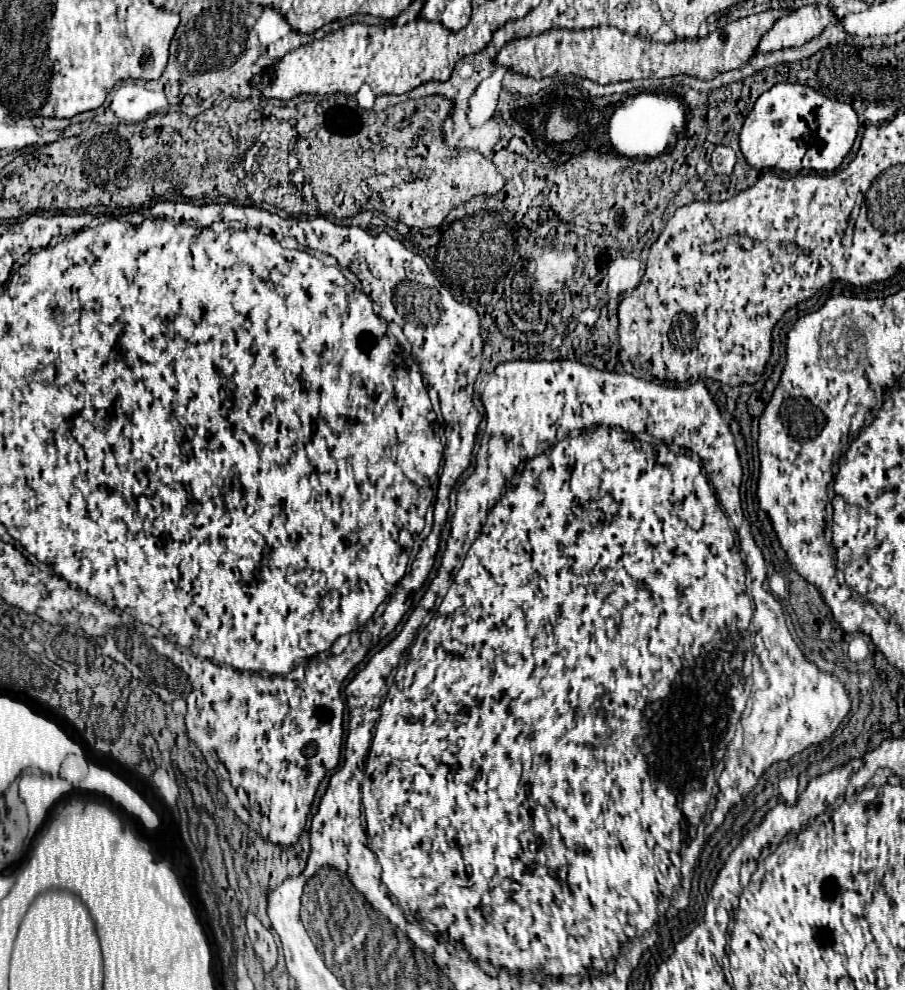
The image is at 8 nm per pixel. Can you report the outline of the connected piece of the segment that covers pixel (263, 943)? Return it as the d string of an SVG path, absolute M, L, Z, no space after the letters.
M247 914L247 934L251 938L251 944L261 958L263 970L271 972L277 962L277 944L273 940L273 934L269 928L265 928L255 914Z

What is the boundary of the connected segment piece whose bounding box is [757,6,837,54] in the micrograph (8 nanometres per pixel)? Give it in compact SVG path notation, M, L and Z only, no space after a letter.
M803 6L791 14L779 18L773 28L761 38L757 52L775 52L783 48L793 48L819 36L825 26L837 22L833 12L825 6Z

